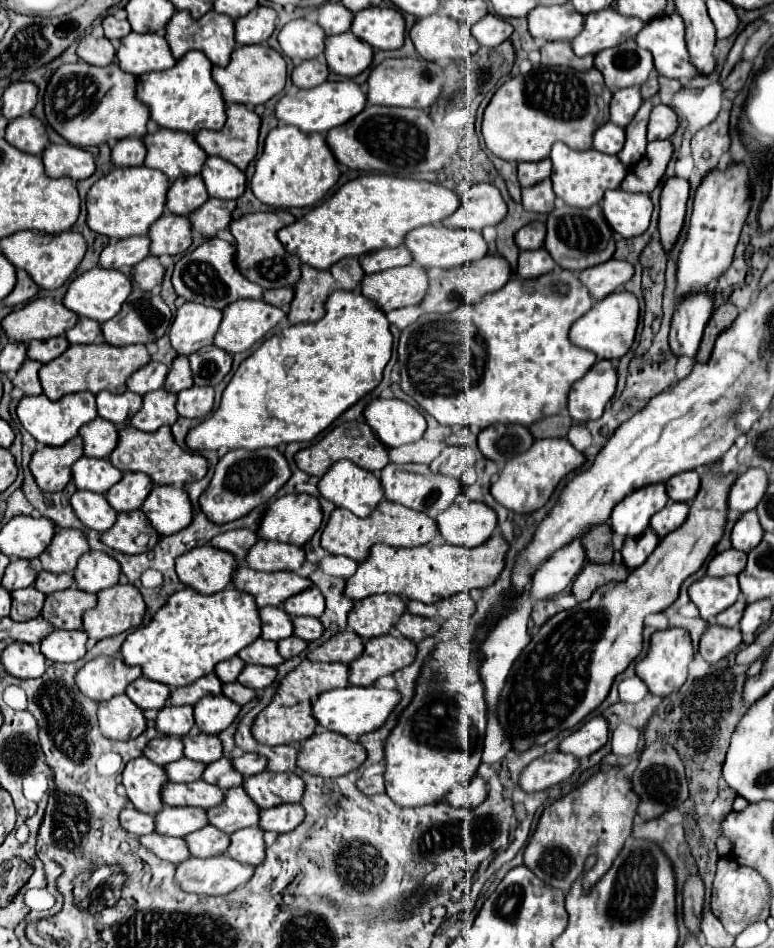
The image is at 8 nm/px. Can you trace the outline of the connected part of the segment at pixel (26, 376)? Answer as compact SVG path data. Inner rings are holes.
M26 359L26 363L18 369L16 377L12 379L14 387L22 389L24 395L42 395L42 385L40 385L40 379L38 379L40 367L42 367L42 363Z

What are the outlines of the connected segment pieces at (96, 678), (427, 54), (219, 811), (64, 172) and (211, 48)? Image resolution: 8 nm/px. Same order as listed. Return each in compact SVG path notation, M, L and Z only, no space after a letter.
M120 655L96 657L88 661L76 675L76 683L84 695L94 701L106 701L126 691L126 687L142 675L140 667L128 667Z
M430 15L416 21L410 39L416 51L428 61L438 61L442 57L468 59L480 47L468 25L444 15Z
M234 787L226 793L226 803L222 803L222 807L208 809L208 815L214 827L234 833L238 829L258 825L260 809L242 787Z
M50 145L42 153L46 175L72 177L74 181L88 179L96 171L94 155L72 145Z
M176 11L166 27L166 41L170 43L174 59L182 59L188 51L202 51L214 65L226 67L230 63L230 55L236 47L234 41L234 21L226 15L218 15L216 11L208 11L200 19L192 19L188 11Z

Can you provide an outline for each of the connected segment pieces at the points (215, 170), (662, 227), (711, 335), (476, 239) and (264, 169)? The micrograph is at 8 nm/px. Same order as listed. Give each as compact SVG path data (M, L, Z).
M208 157L200 175L206 183L210 197L238 199L246 191L244 173L222 157Z
M672 177L664 183L662 195L660 195L660 219L658 219L658 231L660 231L660 243L666 253L674 247L678 241L678 235L684 225L686 217L686 201L688 201L688 181L680 177Z
M724 303L724 305L720 305L720 307L714 311L710 323L708 323L706 329L704 329L704 337L702 337L700 349L698 349L698 353L696 353L696 361L698 361L698 363L706 363L706 361L710 359L710 353L712 353L712 347L714 347L716 337L718 337L722 331L726 331L726 327L730 327L730 323L736 319L736 315L738 315L738 309L736 309L732 303Z
M426 225L410 231L404 245L410 249L414 261L426 269L427 275L428 269L456 269L486 255L486 241L482 233L470 229L448 229L442 225Z
M278 125L276 129L272 129L268 133L268 137L264 141L264 153L256 161L256 173L252 177L250 187L252 187L254 195L270 207L284 207L284 209L288 209L288 207L314 207L336 185L338 177L340 177L340 171L338 171L336 157L330 151L326 137L322 133L302 133L294 125Z

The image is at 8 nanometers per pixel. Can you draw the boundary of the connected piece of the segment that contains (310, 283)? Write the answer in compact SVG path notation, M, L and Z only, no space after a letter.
M344 257L344 259L340 259L338 263L334 263L334 265L332 265L330 269L326 269L326 271L314 269L314 267L310 267L310 265L302 265L302 277L300 277L300 281L298 281L296 287L294 287L296 295L294 295L294 301L290 303L288 321L290 321L292 325L296 325L296 323L314 323L314 321L322 319L324 313L326 313L324 303L326 303L328 295L330 295L332 291L336 291L336 289L348 289L348 291L360 289L362 277L364 277L364 271L362 271L362 267L360 267L360 263L358 263L356 257Z

